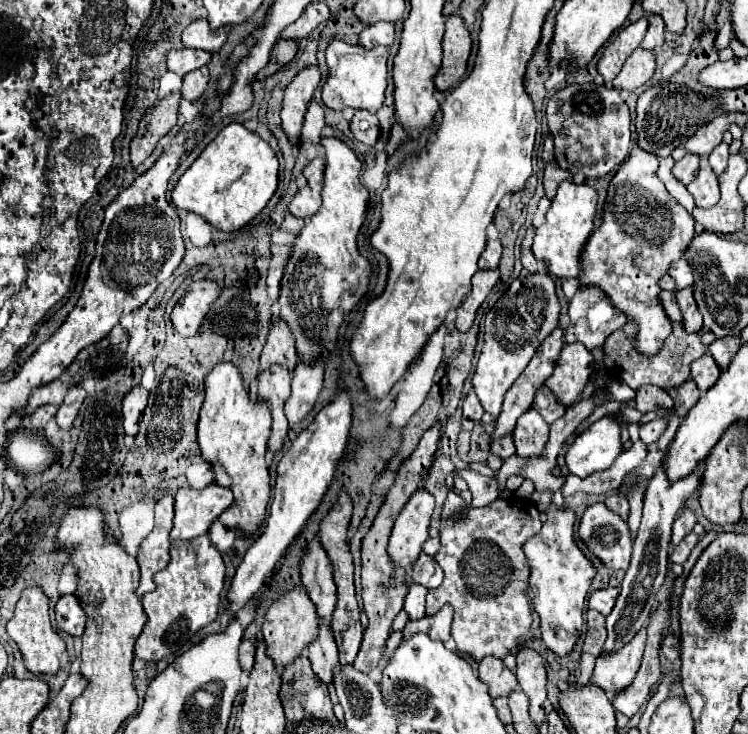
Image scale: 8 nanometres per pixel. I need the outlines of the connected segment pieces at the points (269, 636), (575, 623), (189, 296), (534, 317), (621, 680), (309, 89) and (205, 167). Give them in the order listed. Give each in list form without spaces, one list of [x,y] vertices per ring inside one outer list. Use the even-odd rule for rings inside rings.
[[[296,587],[288,595],[274,601],[266,613],[266,621],[264,621],[264,629],[262,629],[266,653],[272,657],[276,667],[282,669],[284,665],[290,665],[292,661],[296,661],[298,655],[302,655],[302,651],[316,639],[318,631],[320,631],[320,619],[318,619],[316,607],[310,601],[310,597],[306,595],[304,587]]]
[[[550,507],[548,519],[542,525],[540,533],[524,543],[524,553],[532,569],[528,597],[540,615],[542,641],[558,657],[566,657],[568,653],[572,653],[574,645],[580,639],[580,633],[584,627],[586,599],[588,599],[590,583],[596,575],[590,561],[574,545],[572,521],[574,521],[574,513],[570,509],[556,511]]]
[[[204,279],[198,283],[192,283],[184,299],[180,299],[172,309],[172,325],[182,337],[192,337],[198,333],[204,317],[208,315],[208,309],[212,307],[212,301],[220,297],[222,285],[214,283],[212,279]]]
[[[536,273],[516,279],[506,293],[486,313],[484,321],[484,347],[478,357],[478,367],[472,377],[474,391],[482,407],[496,419],[502,409],[502,399],[512,383],[520,377],[522,369],[534,357],[542,341],[558,327],[560,303],[556,297],[554,281],[548,273]]]
[[[640,629],[636,637],[624,645],[624,649],[616,653],[602,653],[596,659],[596,667],[590,677],[590,685],[596,685],[604,689],[608,699],[616,697],[616,693],[622,693],[632,681],[642,661],[646,631]]]
[[[306,67],[292,79],[292,83],[284,91],[282,129],[292,145],[302,143],[300,135],[302,135],[302,125],[304,125],[304,113],[318,85],[320,85],[320,69]]]
[[[240,123],[226,125],[214,141],[206,145],[192,167],[180,177],[172,191],[178,209],[200,215],[208,225],[222,233],[246,227],[272,199],[278,187],[278,159],[272,147]]]

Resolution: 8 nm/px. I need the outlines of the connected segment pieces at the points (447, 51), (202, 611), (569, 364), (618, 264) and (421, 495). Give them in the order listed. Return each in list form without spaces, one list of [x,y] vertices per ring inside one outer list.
[[[452,15],[446,19],[442,49],[444,49],[444,59],[438,75],[434,77],[434,83],[438,91],[450,91],[462,81],[470,51],[472,51],[470,33],[466,31],[464,21],[458,15]]]
[[[206,535],[190,541],[172,541],[170,563],[154,575],[156,589],[142,597],[148,621],[136,641],[136,657],[144,661],[160,661],[178,653],[190,637],[216,619],[220,593],[224,589],[224,561],[220,551]]]
[[[564,345],[560,359],[554,367],[554,373],[546,379],[546,387],[558,397],[558,401],[568,407],[572,405],[584,391],[590,373],[594,367],[594,357],[592,353],[580,345]]]
[[[634,147],[628,155],[628,159],[620,165],[618,173],[610,181],[608,197],[602,209],[602,225],[592,231],[592,237],[588,237],[584,245],[584,257],[580,257],[580,287],[600,287],[612,301],[612,305],[626,315],[628,321],[636,323],[636,335],[634,335],[634,349],[642,355],[656,355],[666,337],[672,333],[672,321],[668,315],[664,315],[664,307],[660,305],[660,279],[668,273],[670,263],[674,259],[684,257],[684,251],[692,243],[692,237],[696,235],[696,223],[694,217],[666,191],[664,183],[656,177],[658,169],[658,157],[652,153],[646,153],[638,147]]]
[[[424,489],[416,491],[412,499],[400,511],[390,543],[388,555],[396,567],[410,571],[418,555],[422,553],[422,545],[428,539],[428,525],[434,511],[434,497]]]

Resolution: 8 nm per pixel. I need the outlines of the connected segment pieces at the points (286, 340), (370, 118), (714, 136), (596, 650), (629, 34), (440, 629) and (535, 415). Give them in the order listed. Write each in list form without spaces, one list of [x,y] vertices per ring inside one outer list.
[[[284,321],[272,323],[266,347],[260,355],[260,371],[268,369],[268,365],[284,365],[288,371],[294,371],[298,365],[298,353],[294,345],[294,337]]]
[[[356,111],[352,123],[350,123],[350,129],[352,129],[352,135],[362,141],[364,145],[376,145],[378,141],[378,135],[380,135],[380,129],[378,129],[378,119],[374,113],[370,111]]]
[[[730,113],[718,115],[714,121],[710,121],[710,123],[704,125],[704,127],[700,127],[700,129],[696,131],[696,135],[686,141],[684,147],[686,147],[690,153],[696,153],[696,155],[710,155],[712,149],[722,143],[722,137],[724,137],[724,133],[730,129],[730,125],[732,125]]]
[[[594,609],[588,611],[586,615],[586,635],[584,635],[584,651],[598,657],[604,649],[606,641],[606,617],[602,613],[596,613]]]
[[[638,19],[636,23],[630,23],[624,29],[620,29],[606,45],[598,61],[598,73],[604,77],[606,83],[610,83],[620,73],[626,57],[642,43],[646,29],[648,29],[648,19]]]
[[[444,605],[436,615],[425,615],[421,619],[410,620],[403,630],[403,640],[407,641],[415,633],[426,632],[432,639],[446,643],[450,639],[450,625],[452,625],[452,607]]]
[[[530,409],[516,423],[512,437],[514,437],[516,453],[520,457],[540,455],[548,441],[548,423],[544,423],[544,419],[540,417],[540,413],[536,409]]]

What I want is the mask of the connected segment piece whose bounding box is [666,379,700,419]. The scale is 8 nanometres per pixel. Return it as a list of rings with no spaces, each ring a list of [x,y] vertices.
[[[688,379],[688,381],[686,381],[684,385],[680,385],[680,387],[672,387],[672,389],[666,389],[666,391],[674,397],[676,411],[678,411],[678,417],[680,417],[680,419],[688,413],[688,409],[692,409],[690,405],[696,403],[698,397],[700,397],[700,391],[698,391],[698,387],[696,387],[696,383],[694,383],[692,379]]]

